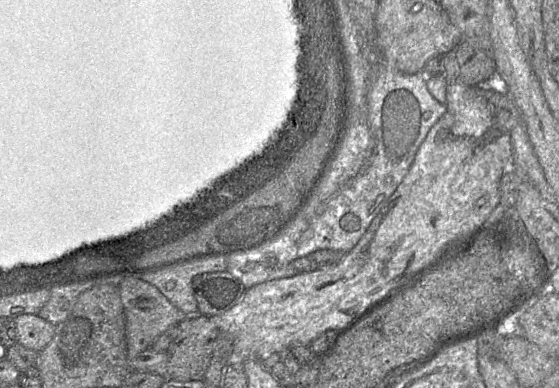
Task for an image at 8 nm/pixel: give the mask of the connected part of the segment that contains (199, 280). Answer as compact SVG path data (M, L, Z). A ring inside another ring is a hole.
M227 271L203 273L192 280L192 288L199 313L218 316L237 305L247 289Z

